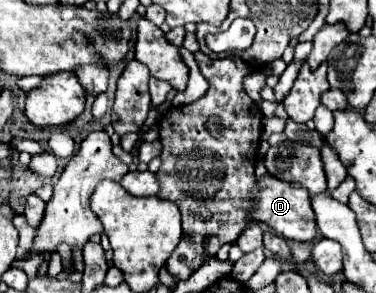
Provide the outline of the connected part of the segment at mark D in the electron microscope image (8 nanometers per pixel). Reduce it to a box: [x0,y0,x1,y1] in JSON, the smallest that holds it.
[250,174,316,242]

